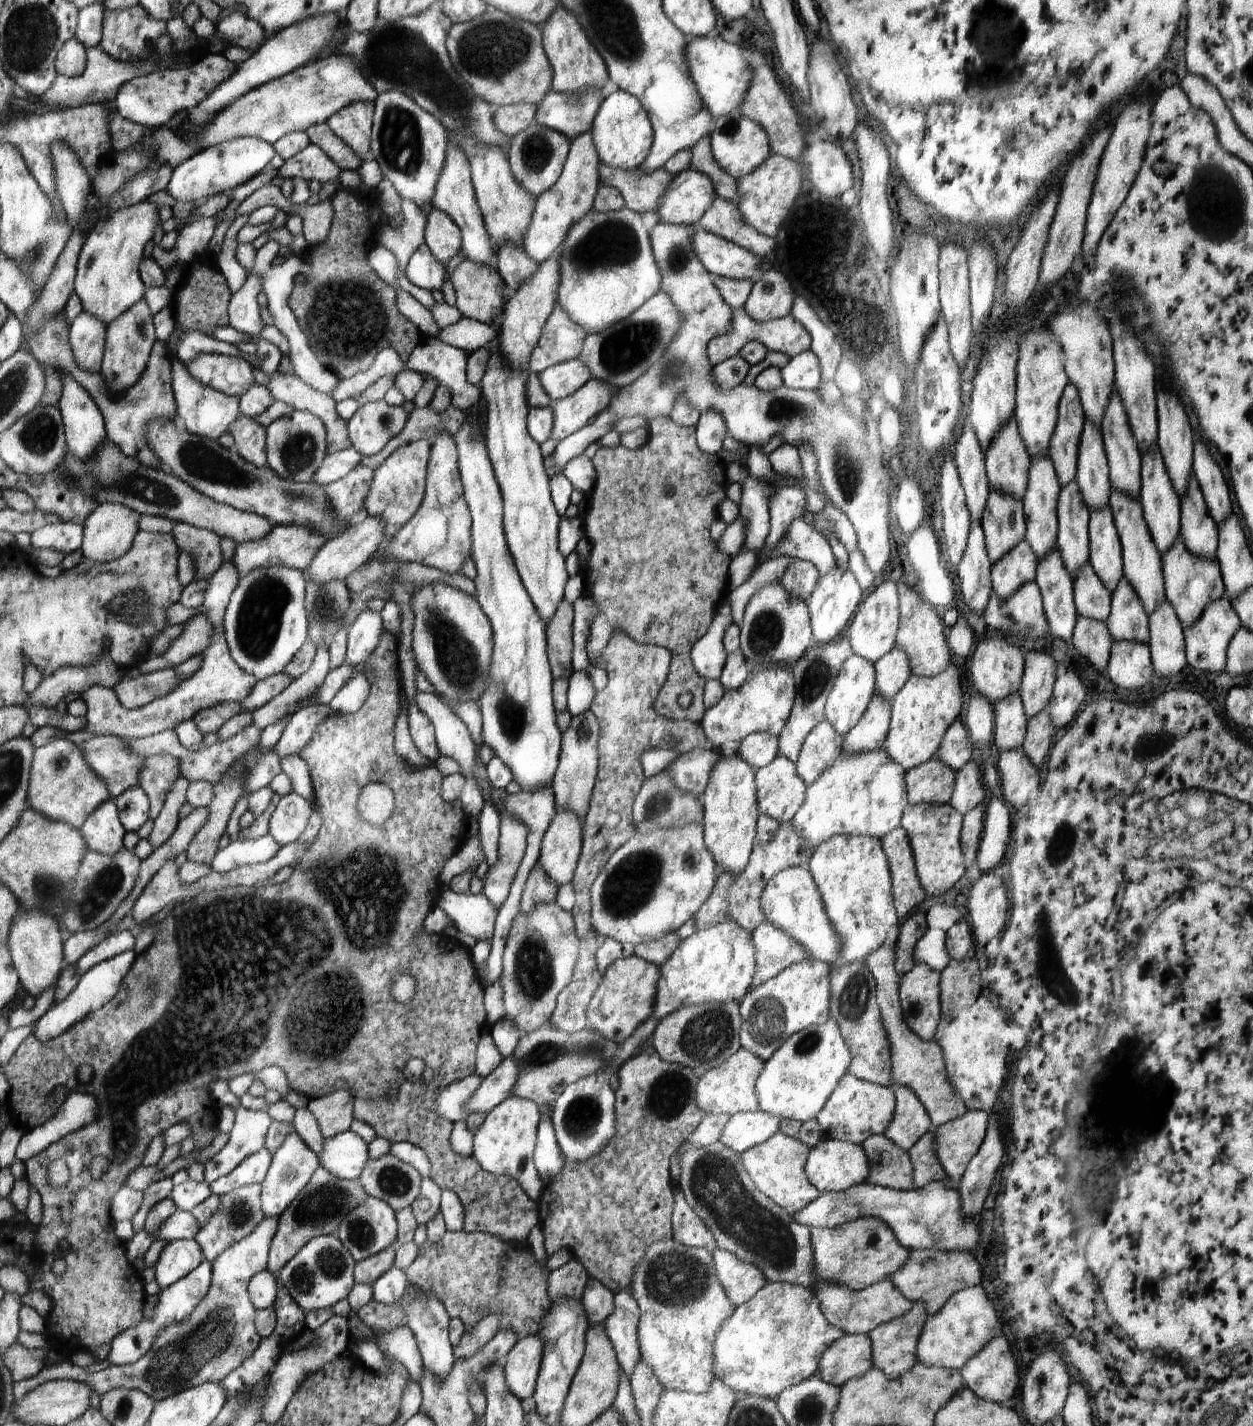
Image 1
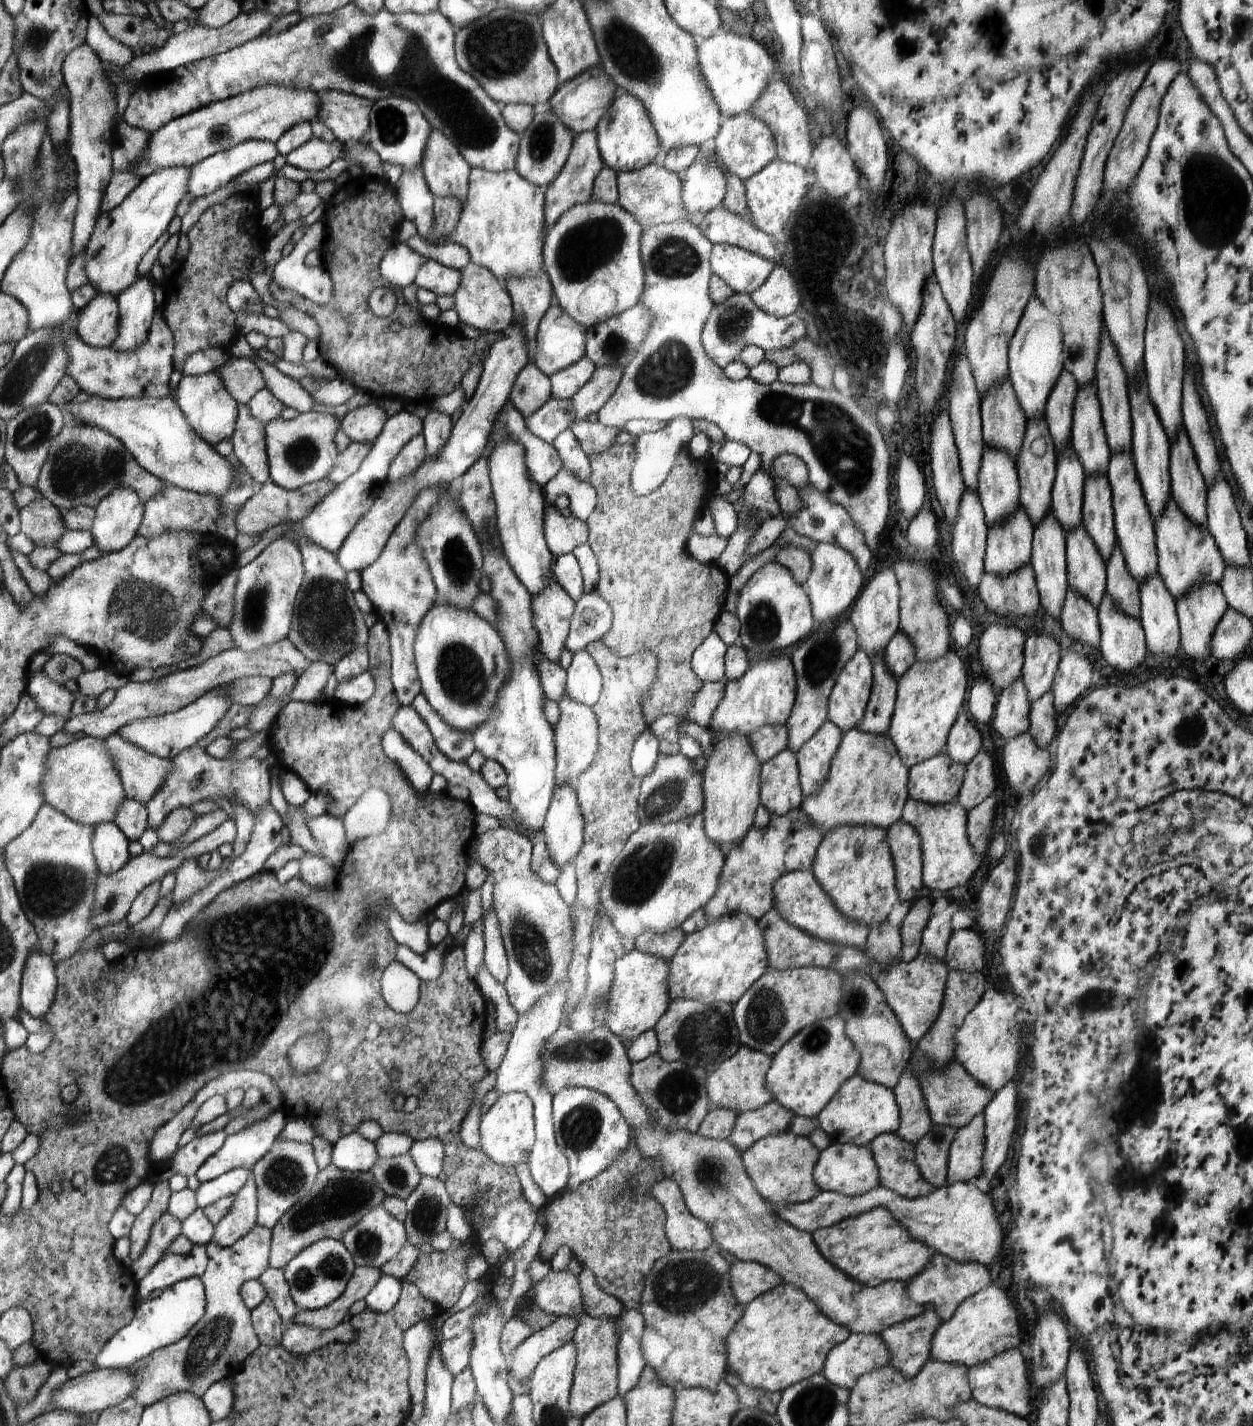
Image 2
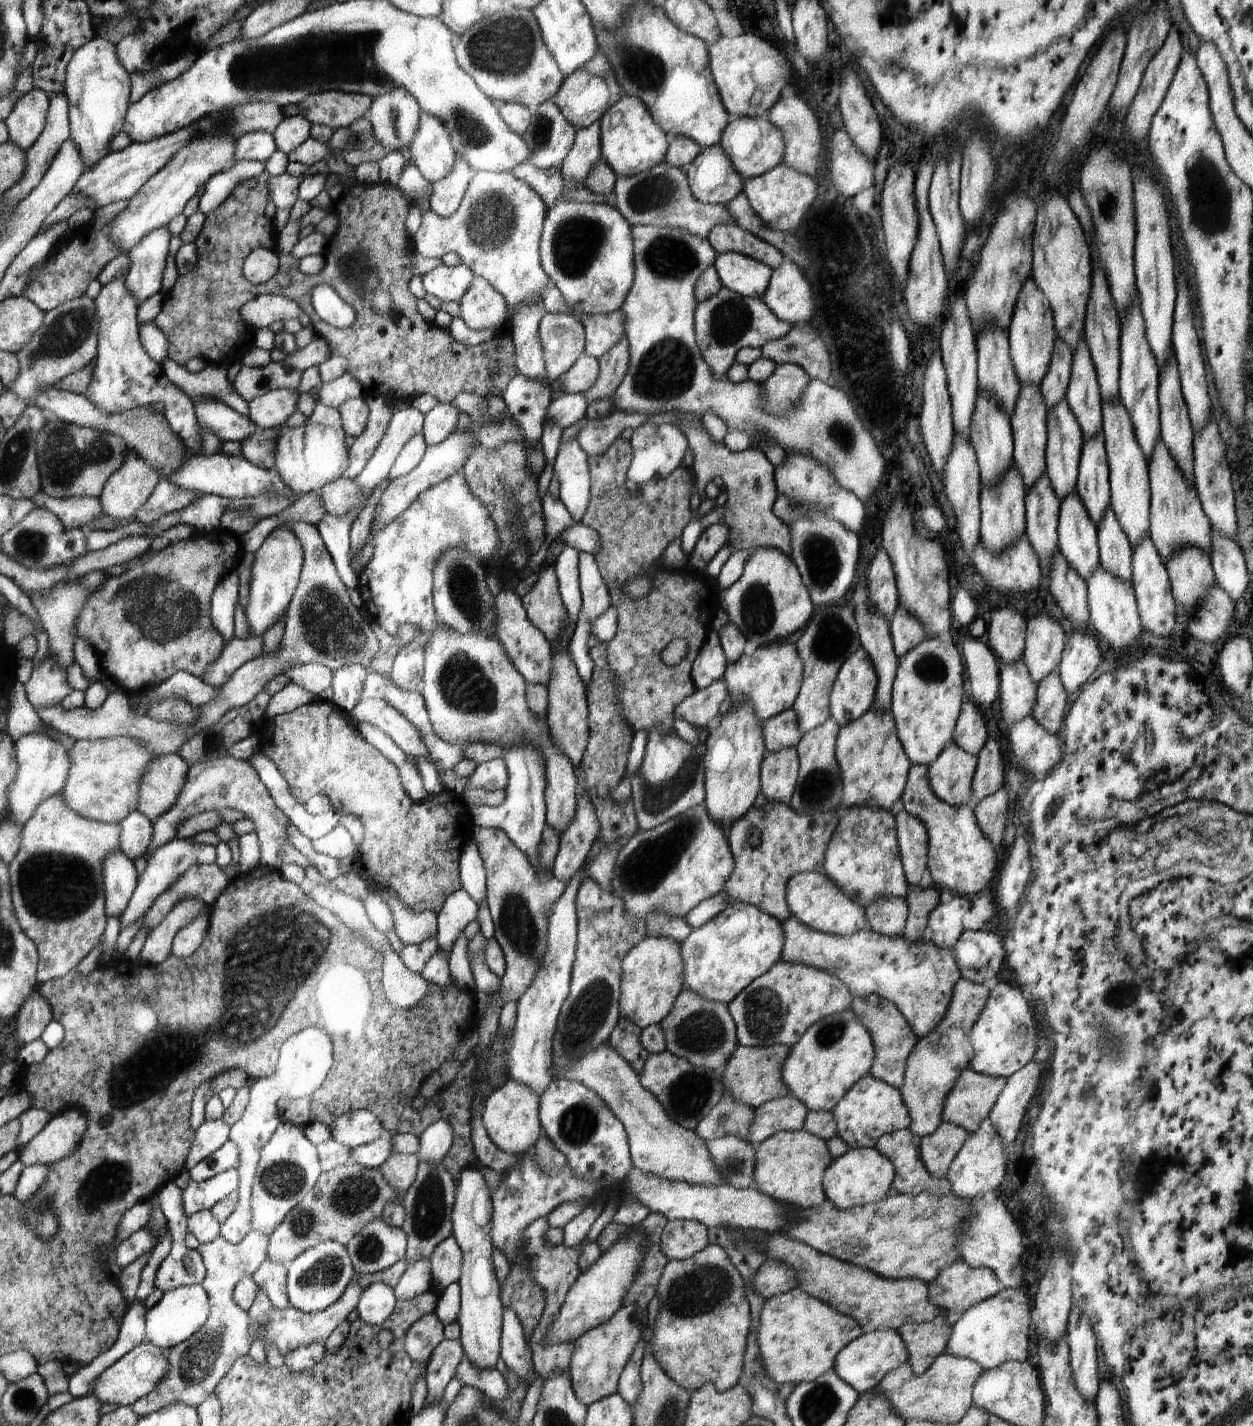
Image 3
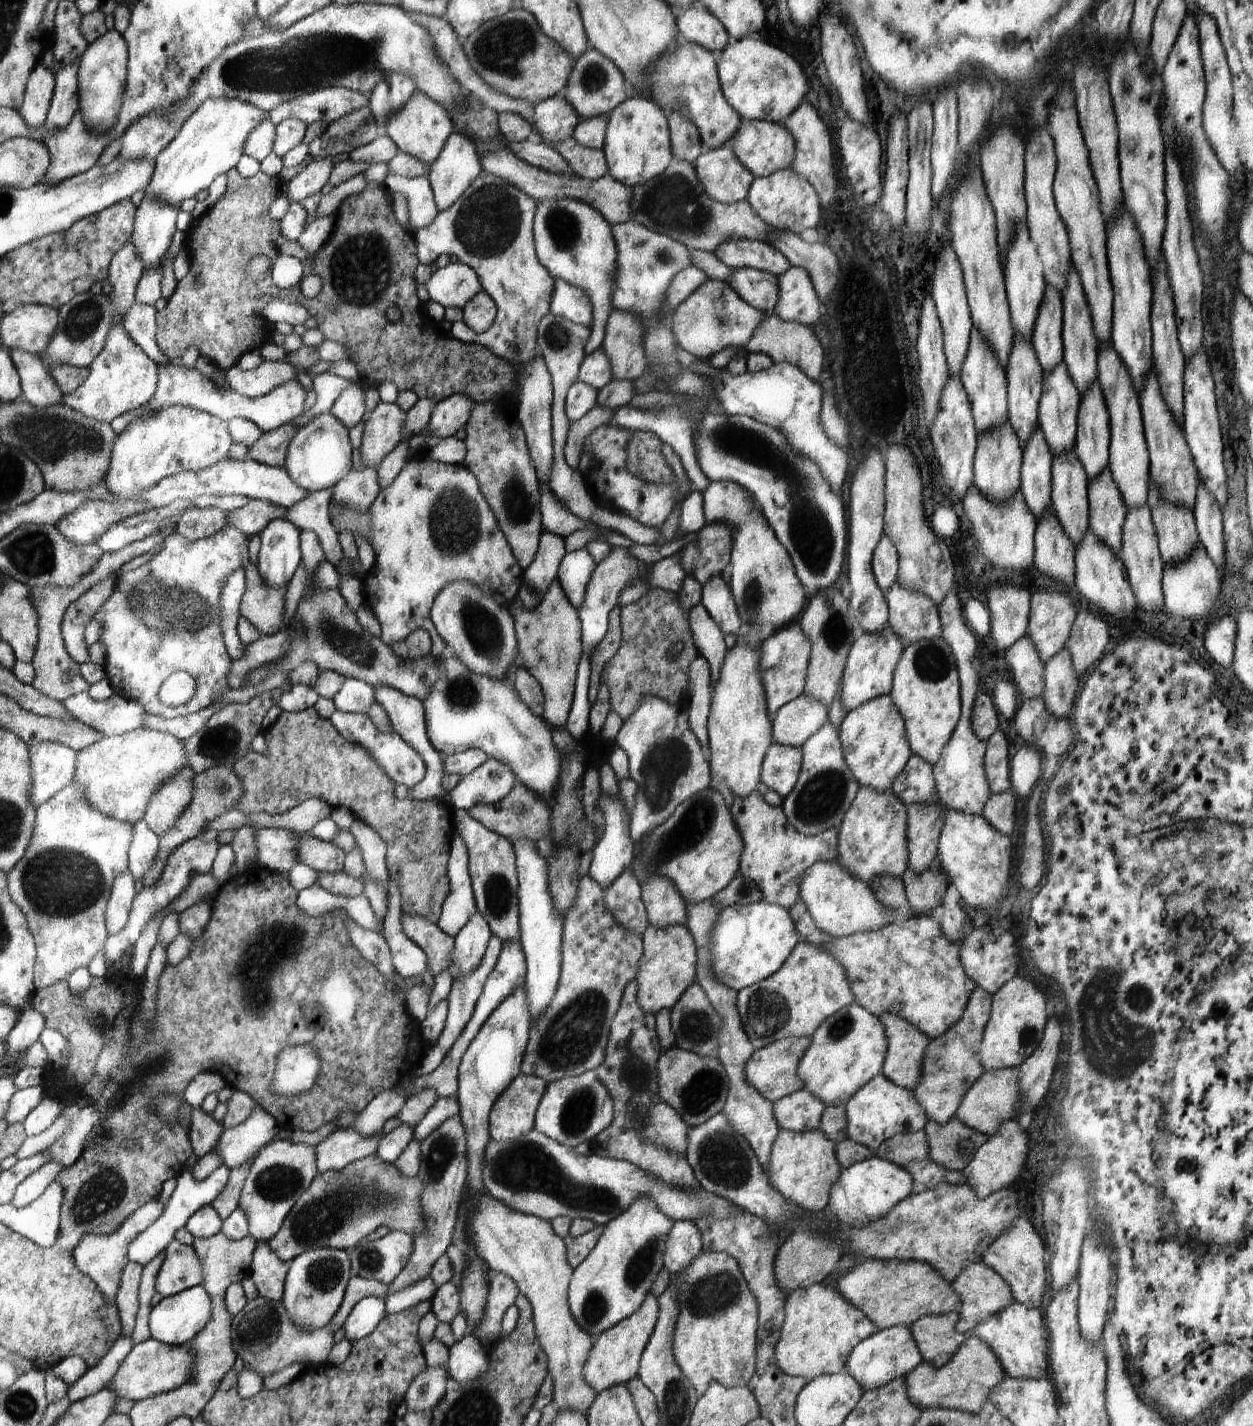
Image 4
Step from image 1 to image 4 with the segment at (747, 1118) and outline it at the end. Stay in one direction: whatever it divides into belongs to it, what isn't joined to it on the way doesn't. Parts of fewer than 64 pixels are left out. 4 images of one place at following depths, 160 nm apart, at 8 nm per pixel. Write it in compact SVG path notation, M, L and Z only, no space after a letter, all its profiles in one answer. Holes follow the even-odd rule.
M804 1089L773 1103L774 1118L780 1129L795 1132L818 1129L824 1108L824 1103Z

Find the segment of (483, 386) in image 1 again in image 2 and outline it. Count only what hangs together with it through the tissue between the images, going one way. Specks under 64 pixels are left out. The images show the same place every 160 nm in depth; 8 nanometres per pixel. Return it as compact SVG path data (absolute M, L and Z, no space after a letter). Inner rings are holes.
M514 438L496 440L496 446L486 453L489 478L496 503L497 536L506 560L529 594L536 596L554 580L548 577L554 560L544 540L545 488L536 484L526 466L526 450Z

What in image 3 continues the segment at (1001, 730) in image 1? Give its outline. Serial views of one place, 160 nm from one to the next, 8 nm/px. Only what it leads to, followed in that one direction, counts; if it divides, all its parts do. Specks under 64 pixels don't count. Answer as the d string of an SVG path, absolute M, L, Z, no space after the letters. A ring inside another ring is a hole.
M1020 657L1010 664L1000 664L1000 700L1004 722L1011 726L1033 711L1037 684L1030 676L1025 660Z

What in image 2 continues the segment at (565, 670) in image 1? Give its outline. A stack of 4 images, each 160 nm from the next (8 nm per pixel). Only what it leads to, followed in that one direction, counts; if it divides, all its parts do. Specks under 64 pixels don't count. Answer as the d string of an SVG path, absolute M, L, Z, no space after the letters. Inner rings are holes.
M554 580L542 594L533 596L534 626L540 636L539 651L547 660L560 662L574 608L574 600Z

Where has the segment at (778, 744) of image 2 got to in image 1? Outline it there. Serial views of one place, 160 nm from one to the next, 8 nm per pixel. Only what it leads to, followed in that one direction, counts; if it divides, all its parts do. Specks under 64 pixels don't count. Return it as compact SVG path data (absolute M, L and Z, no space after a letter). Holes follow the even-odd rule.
M768 732L752 733L741 741L738 754L750 766L765 768L778 756L778 737Z

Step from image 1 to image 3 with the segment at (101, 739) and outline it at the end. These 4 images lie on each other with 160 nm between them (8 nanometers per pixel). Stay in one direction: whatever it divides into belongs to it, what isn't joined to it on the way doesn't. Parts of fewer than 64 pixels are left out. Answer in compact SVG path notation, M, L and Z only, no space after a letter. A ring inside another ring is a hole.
M178 753L154 756L142 774L137 810L151 822L161 818L177 802L188 773L189 764Z

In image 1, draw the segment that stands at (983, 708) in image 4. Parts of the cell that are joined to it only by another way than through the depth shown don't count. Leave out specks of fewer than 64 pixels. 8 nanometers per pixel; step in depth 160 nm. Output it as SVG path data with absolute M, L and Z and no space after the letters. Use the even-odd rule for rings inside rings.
M956 720L946 730L935 757L957 772L975 757L975 754L975 747L968 736L965 724Z

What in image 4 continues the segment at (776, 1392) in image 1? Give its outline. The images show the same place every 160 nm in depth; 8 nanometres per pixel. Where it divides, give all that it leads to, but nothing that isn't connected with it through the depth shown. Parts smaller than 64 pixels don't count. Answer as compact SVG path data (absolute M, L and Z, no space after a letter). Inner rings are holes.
M816 1283L785 1296L784 1324L774 1348L774 1360L785 1374L812 1381L824 1374L844 1372L850 1350L877 1332L876 1324L852 1306L834 1285Z

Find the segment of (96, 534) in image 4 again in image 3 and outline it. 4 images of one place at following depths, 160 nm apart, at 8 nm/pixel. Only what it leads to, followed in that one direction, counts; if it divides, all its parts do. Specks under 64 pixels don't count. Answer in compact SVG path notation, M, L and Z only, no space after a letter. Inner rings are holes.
M162 478L158 482L157 489L153 491L153 495L137 514L136 520L138 524L148 526L148 524L156 522L160 516L174 514L180 510L184 512L184 508L190 506L200 496L204 496L204 494L194 492L194 490L186 490L186 488L182 490L176 484ZM38 492L32 498L36 507L43 507L54 512L62 526L80 528L87 531L87 525L104 515L99 498L68 498L55 499Z

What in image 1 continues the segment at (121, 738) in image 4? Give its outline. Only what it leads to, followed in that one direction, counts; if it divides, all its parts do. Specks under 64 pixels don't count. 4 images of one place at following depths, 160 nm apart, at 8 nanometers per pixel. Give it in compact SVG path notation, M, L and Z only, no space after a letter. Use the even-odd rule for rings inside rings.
M61 738L35 748L30 776L30 808L34 808L38 814L81 829L86 818L89 818L102 802L109 799L111 796L106 783L98 778L96 772L90 770L76 743Z

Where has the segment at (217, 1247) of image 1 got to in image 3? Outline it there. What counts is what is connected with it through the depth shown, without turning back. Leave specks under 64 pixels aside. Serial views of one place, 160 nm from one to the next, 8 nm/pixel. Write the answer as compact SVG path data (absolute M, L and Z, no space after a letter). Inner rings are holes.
M310 1028L310 1030L301 1030L298 1034L293 1034L287 1038L280 1048L280 1056L277 1060L276 1069L273 1075L256 1079L251 1082L249 1087L249 1101L238 1122L235 1122L229 1130L229 1140L237 1146L238 1151L238 1166L235 1168L239 1176L237 1191L239 1194L238 1202L230 1216L227 1216L220 1225L220 1234L226 1240L236 1244L244 1240L250 1232L252 1232L252 1206L249 1203L252 1197L252 1186L257 1169L257 1164L260 1158L261 1148L270 1140L273 1132L276 1132L277 1126L281 1124L283 1117L279 1114L279 1105L281 1100L291 1097L292 1099L304 1099L305 1096L312 1094L317 1088L322 1086L329 1075L332 1068L332 1044L326 1032L318 1030L318 1028Z

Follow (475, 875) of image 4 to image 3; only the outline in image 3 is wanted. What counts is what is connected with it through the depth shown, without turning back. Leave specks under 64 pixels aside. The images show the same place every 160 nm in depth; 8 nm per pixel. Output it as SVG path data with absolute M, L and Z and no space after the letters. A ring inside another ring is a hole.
M478 827L474 833L474 843L485 866L485 899L494 923L494 939L504 953L506 965L505 973L501 978L501 992L491 1001L487 1013L478 1024L479 1045L475 1048L474 1054L479 1062L481 1052L489 1047L499 1028L499 1012L502 1004L517 1002L528 990L533 978L537 976L537 970L541 967L541 960L547 947L546 912L562 896L568 884L554 876L549 881L540 881L529 863L528 855L525 855L503 830L494 827Z

